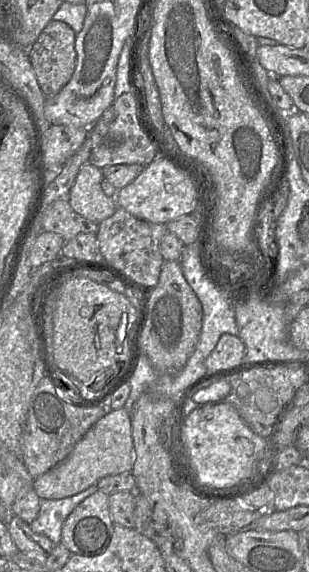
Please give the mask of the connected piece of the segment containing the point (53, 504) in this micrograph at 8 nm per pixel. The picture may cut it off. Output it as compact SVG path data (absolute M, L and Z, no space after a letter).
M92 485L63 499L41 499L39 514L30 524L32 531L46 536L54 545L61 543L62 527L67 517L84 499L98 490L96 485Z

